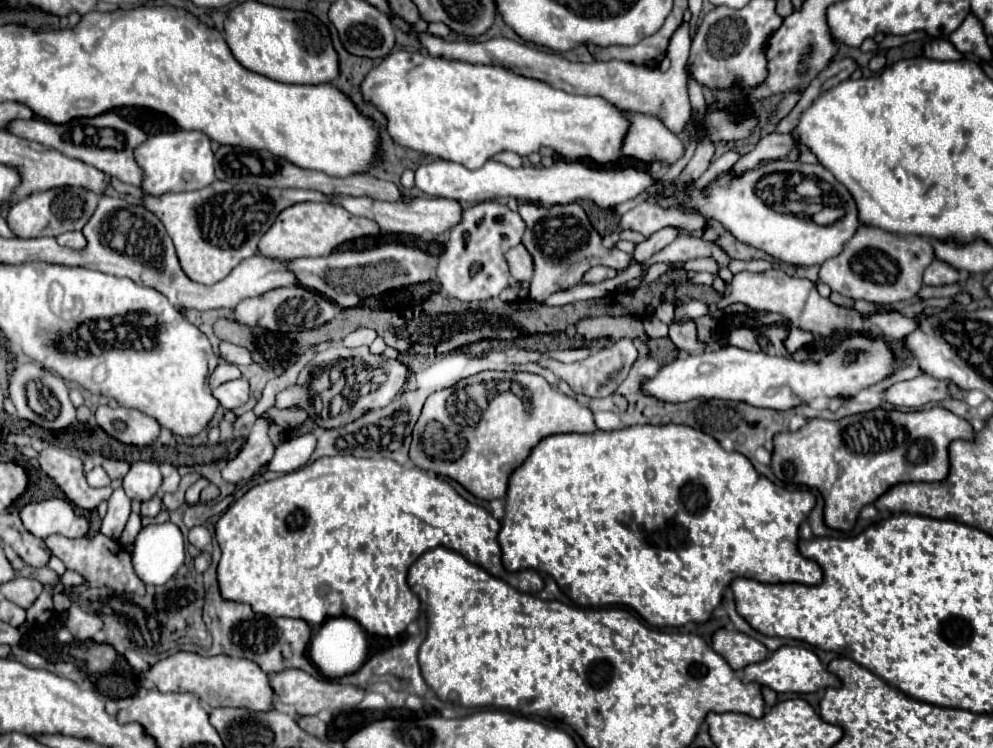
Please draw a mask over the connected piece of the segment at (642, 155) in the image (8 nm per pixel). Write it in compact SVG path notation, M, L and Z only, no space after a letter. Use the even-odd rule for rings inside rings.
M628 111L622 113L630 121L622 145L624 155L632 155L644 163L654 163L658 159L662 163L674 163L682 157L684 145L680 143L680 137L668 131L656 117Z

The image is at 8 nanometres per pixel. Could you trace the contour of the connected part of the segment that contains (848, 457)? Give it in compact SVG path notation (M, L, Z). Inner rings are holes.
M942 407L912 413L874 409L866 415L850 415L838 421L810 419L798 431L784 431L774 435L770 469L786 485L800 483L818 489L824 497L824 523L832 529L850 531L858 519L860 509L874 503L892 485L910 481L942 481L948 475L948 445L958 437L974 437L970 423Z

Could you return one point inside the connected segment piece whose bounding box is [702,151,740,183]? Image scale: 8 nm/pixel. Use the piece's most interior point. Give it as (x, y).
(728, 159)

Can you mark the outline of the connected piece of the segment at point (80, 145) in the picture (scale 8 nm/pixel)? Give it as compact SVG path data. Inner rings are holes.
M102 113L100 117L82 117L82 119L72 119L64 125L56 125L50 121L40 121L40 119L28 119L28 121L12 121L6 131L18 135L20 139L26 141L36 141L42 143L44 147L56 149L64 153L66 157L84 161L86 165L92 165L106 173L112 179L118 179L122 183L130 185L140 185L142 183L142 169L134 161L134 147L138 147L144 139L146 133L138 129L136 125L120 119L116 113Z

